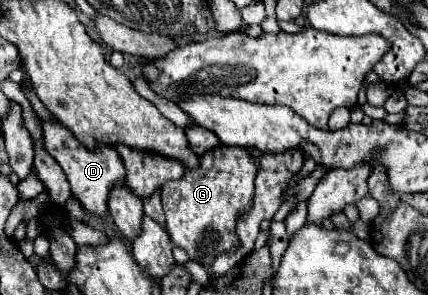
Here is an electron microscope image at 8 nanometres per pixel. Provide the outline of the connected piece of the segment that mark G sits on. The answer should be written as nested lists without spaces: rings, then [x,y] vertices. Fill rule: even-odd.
[[[219,144],[215,150],[201,156],[195,170],[187,170],[179,180],[165,182],[161,186],[161,202],[167,216],[165,228],[173,244],[181,246],[191,260],[205,268],[211,266],[219,254],[235,250],[239,246],[239,238],[235,234],[237,216],[251,208],[255,174],[257,166],[249,150]]]

